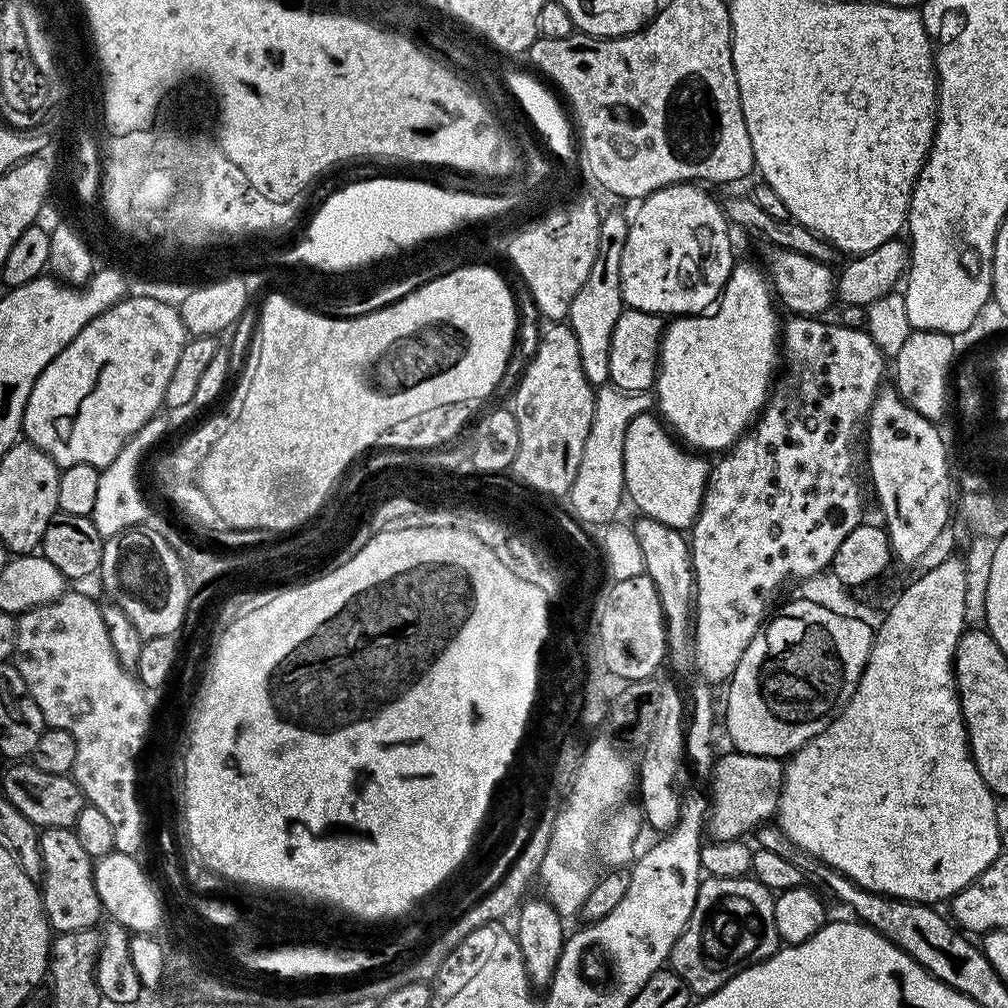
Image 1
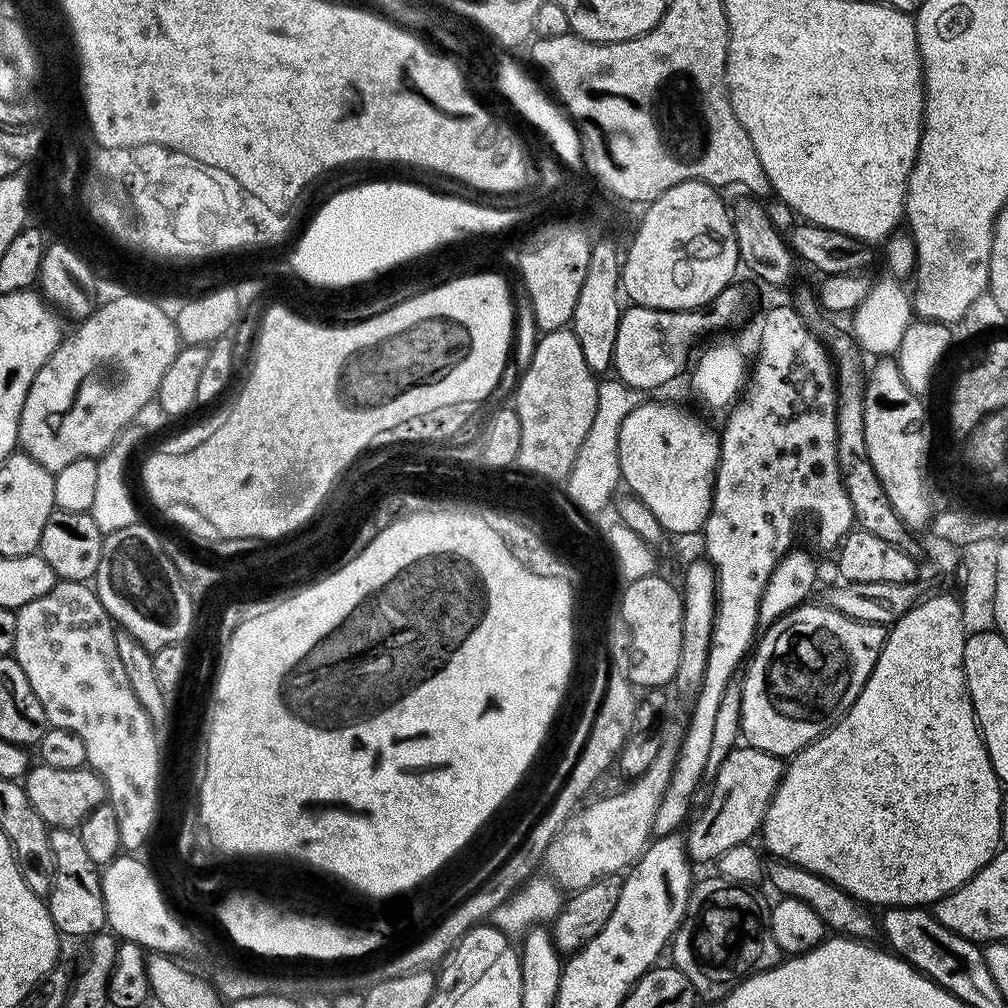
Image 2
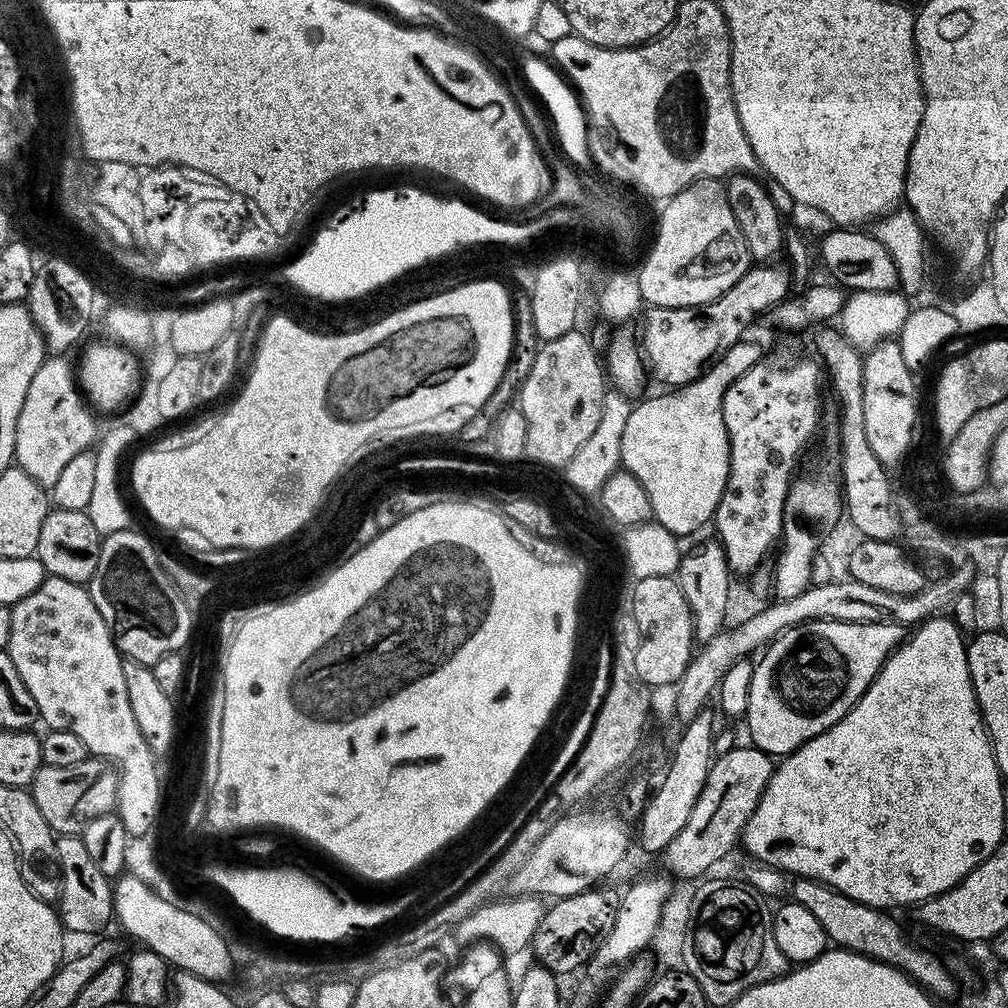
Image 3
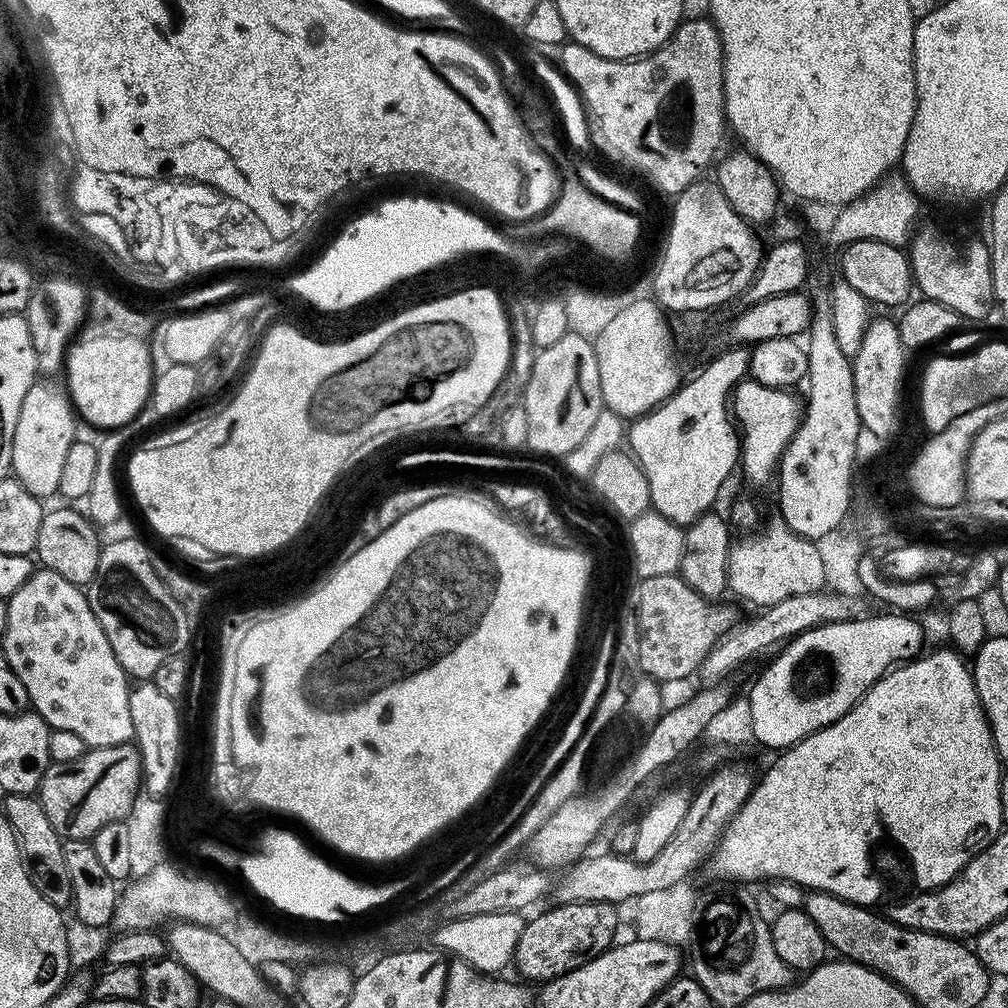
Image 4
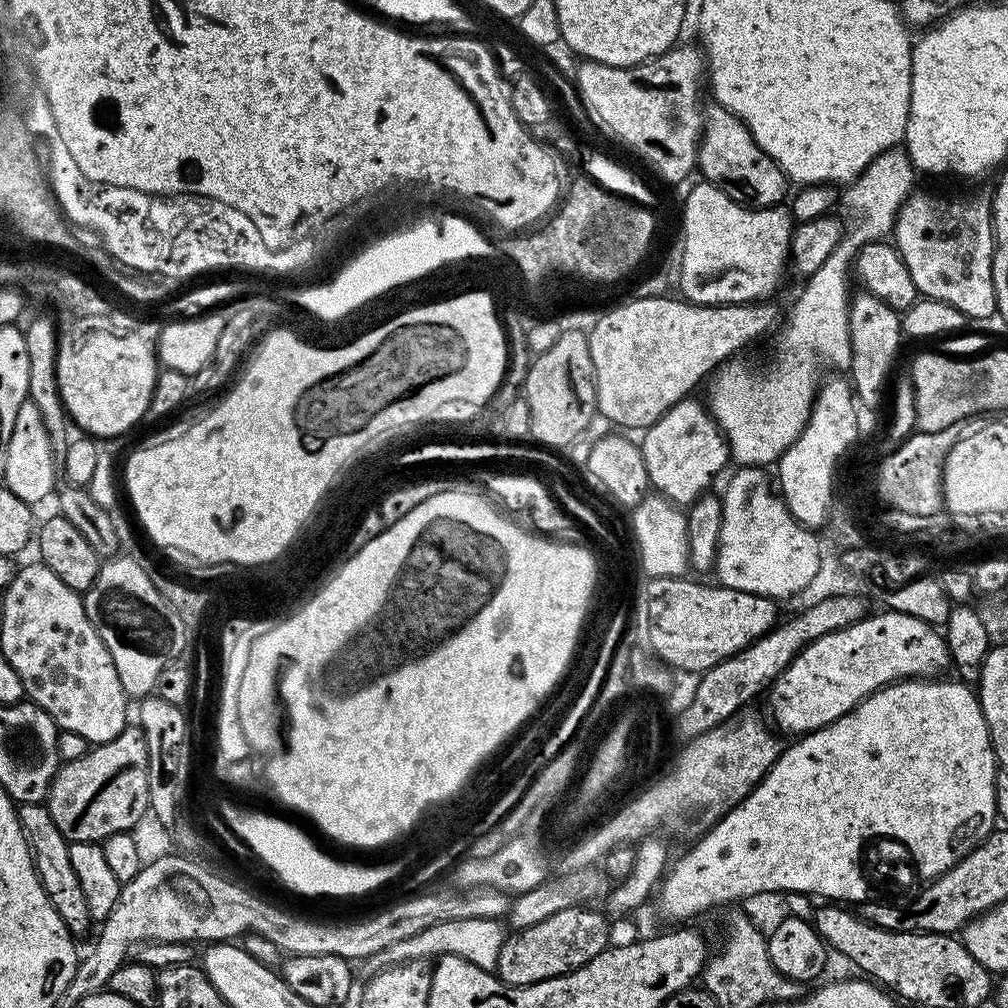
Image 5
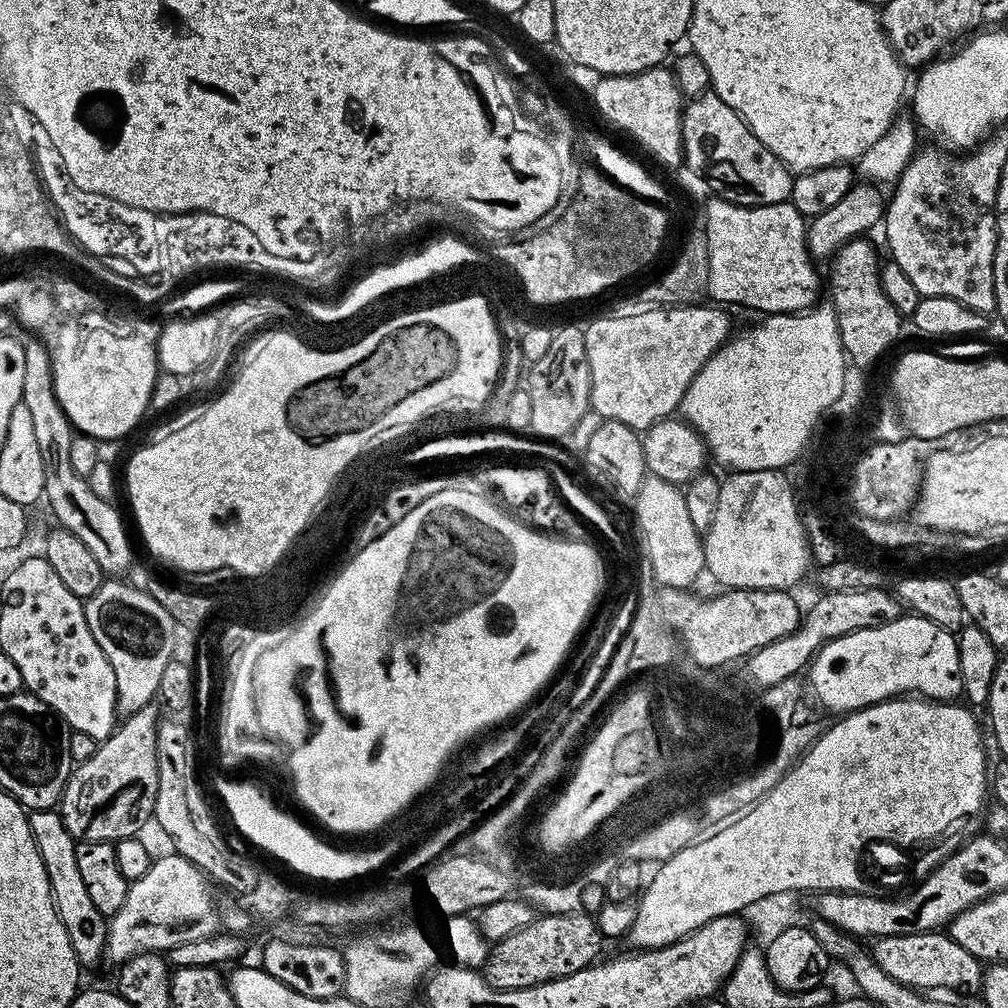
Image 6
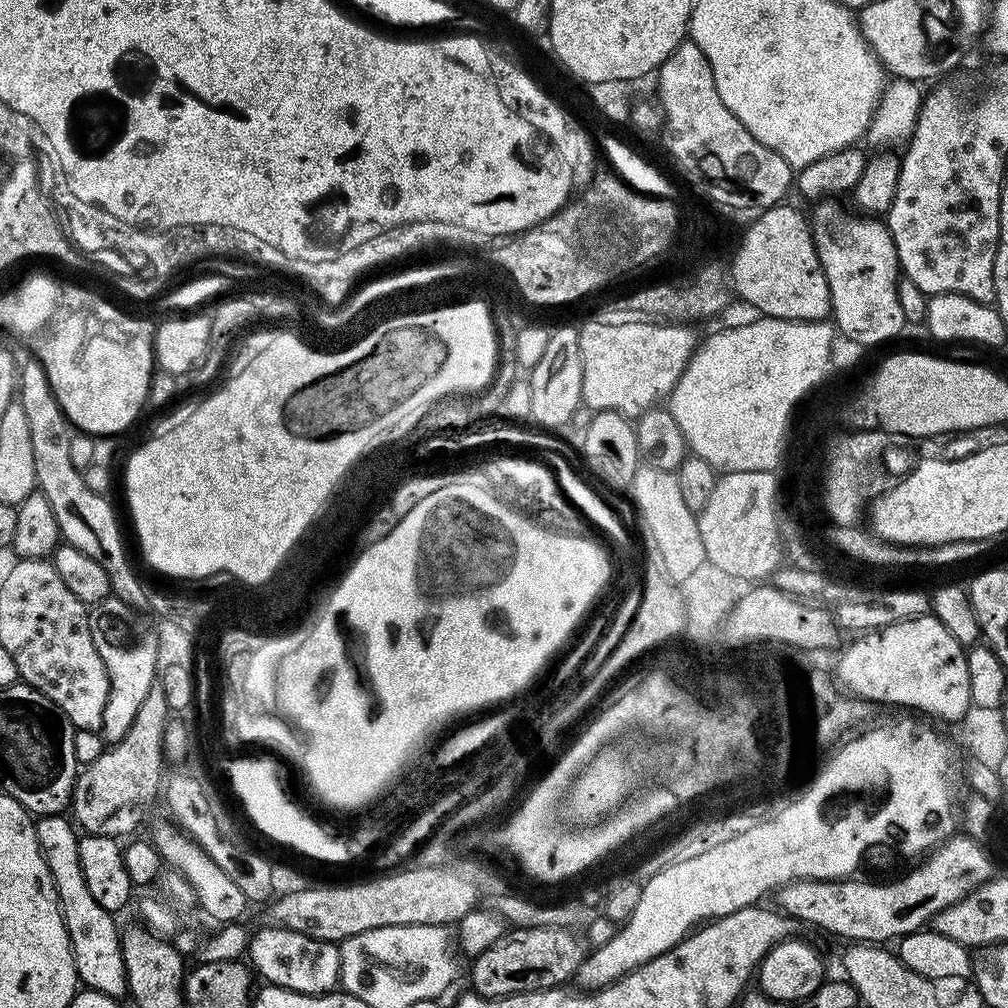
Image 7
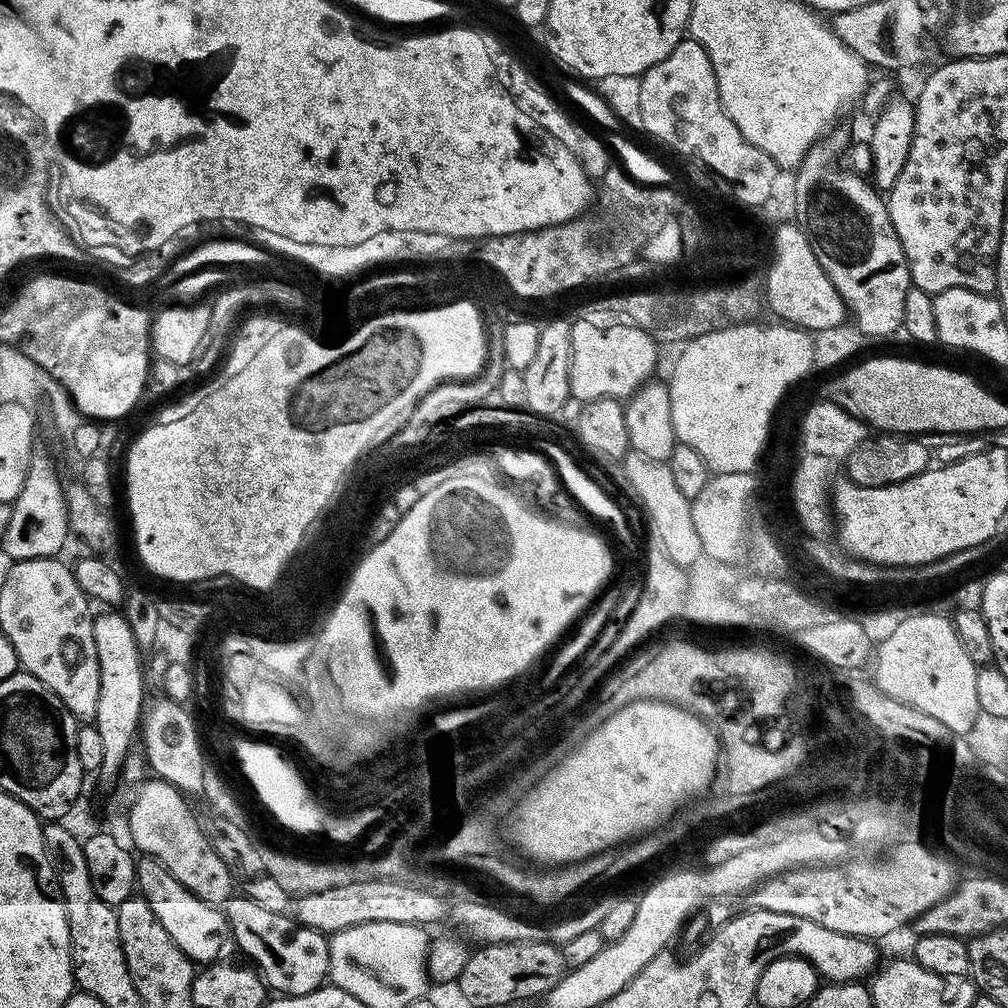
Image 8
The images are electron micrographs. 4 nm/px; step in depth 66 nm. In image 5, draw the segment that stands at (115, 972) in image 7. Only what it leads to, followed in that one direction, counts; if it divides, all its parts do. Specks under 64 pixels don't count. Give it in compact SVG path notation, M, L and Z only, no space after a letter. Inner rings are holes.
M47 803L20 804L16 813L24 837L28 840L28 847L32 849L32 861L46 890L46 898L50 898L54 910L58 910L62 922L73 937L80 938L88 927L93 927L94 921L90 909L86 906L86 894L82 894L78 874L74 874L74 865L70 862L70 841L64 837L62 830L58 830L58 826L54 826L54 818L50 818Z

